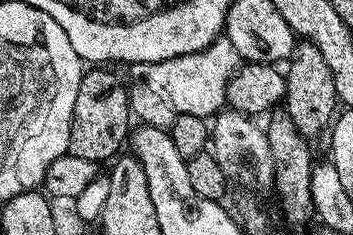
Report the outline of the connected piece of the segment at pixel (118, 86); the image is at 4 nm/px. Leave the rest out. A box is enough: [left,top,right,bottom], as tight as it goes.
[67,67,133,163]

